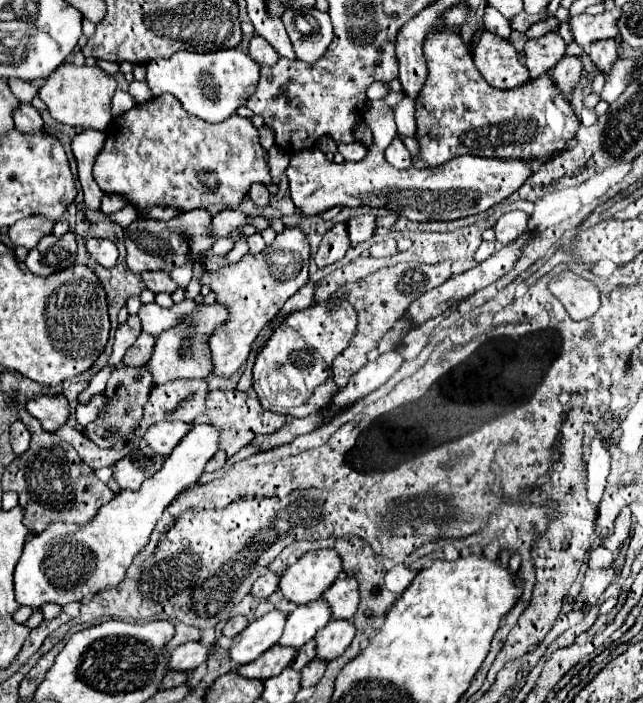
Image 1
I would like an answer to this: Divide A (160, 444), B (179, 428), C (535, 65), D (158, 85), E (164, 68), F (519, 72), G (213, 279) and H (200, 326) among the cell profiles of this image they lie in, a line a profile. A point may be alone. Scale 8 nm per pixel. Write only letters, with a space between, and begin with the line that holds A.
A B
C
D E
F
G
H

